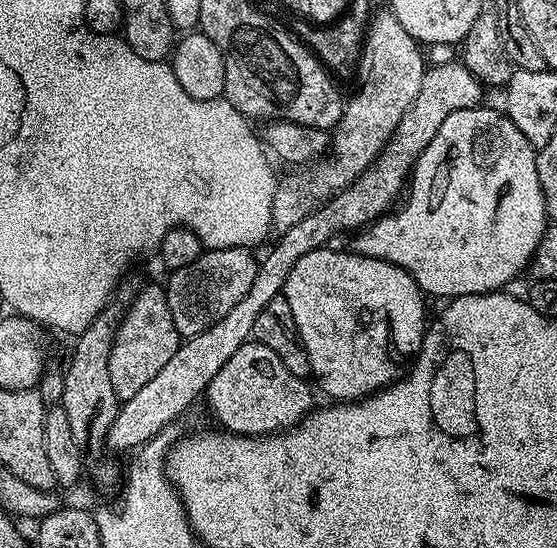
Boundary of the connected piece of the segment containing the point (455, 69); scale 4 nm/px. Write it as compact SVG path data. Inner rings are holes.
M462 62L439 63L436 67L428 66L423 72L421 93L417 93L413 105L403 115L393 137L387 142L383 152L375 158L375 164L367 169L361 177L350 183L344 191L340 191L338 195L328 199L326 203L322 203L320 207L316 207L305 217L301 217L301 221L297 221L297 225L293 225L293 229L285 229L281 232L278 236L279 240L272 245L271 252L264 259L258 260L257 277L253 277L253 285L249 289L249 293L245 293L245 297L241 301L237 301L237 305L233 305L233 309L229 309L229 313L225 317L221 317L220 321L215 322L209 329L188 336L179 345L177 352L169 357L168 364L144 388L140 389L136 396L124 400L120 404L117 417L113 419L113 424L109 427L106 448L113 451L128 450L127 452L136 450L153 436L164 432L165 426L177 418L198 396L200 398L213 377L217 375L218 369L221 369L222 365L229 361L237 349L241 349L241 345L245 345L252 338L253 325L257 321L261 309L265 309L265 305L269 305L269 301L273 301L273 297L283 293L283 286L289 277L289 269L293 269L293 265L297 265L297 261L301 261L301 257L305 257L305 253L318 247L328 246L332 242L331 235L337 235L341 231L354 232L356 229L368 226L382 215L388 214L392 210L391 202L399 194L399 198L404 194L411 173L415 170L415 162L421 157L425 145L429 145L429 141L433 141L433 137L437 137L437 129L441 129L445 117L449 117L449 113L457 113L457 109L480 106L482 99L479 98L482 97L483 91L485 92L484 84L480 83L478 77L473 73L469 73L469 69L464 67Z

